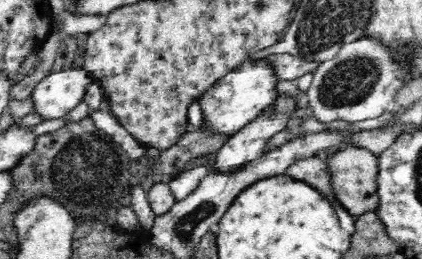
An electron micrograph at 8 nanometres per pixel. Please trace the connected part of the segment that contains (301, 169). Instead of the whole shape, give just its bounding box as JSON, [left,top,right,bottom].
[283,156,338,205]

